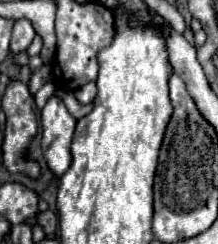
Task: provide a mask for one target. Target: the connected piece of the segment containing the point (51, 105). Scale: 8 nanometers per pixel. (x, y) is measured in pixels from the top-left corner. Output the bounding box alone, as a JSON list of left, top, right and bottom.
[42,97,76,177]

